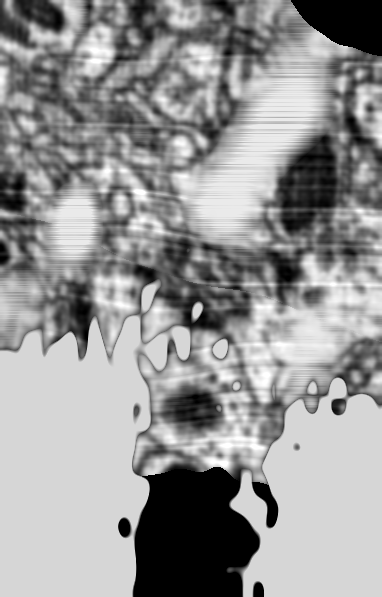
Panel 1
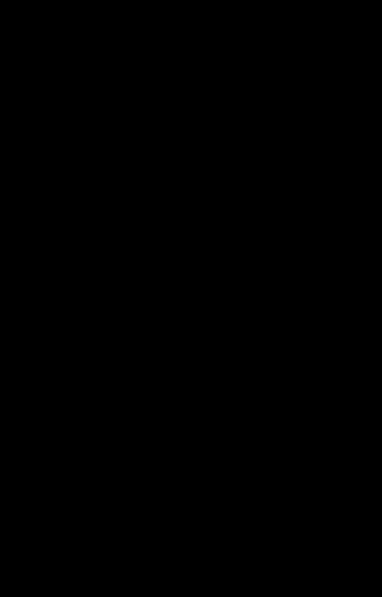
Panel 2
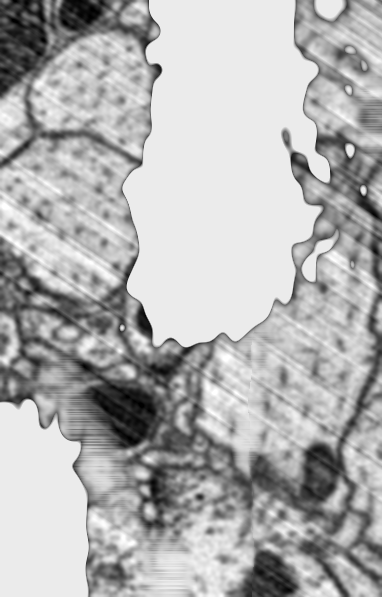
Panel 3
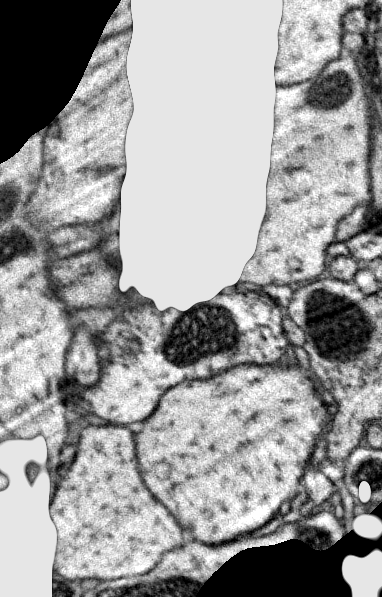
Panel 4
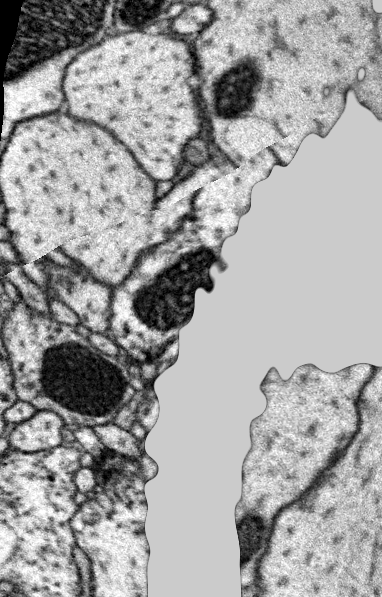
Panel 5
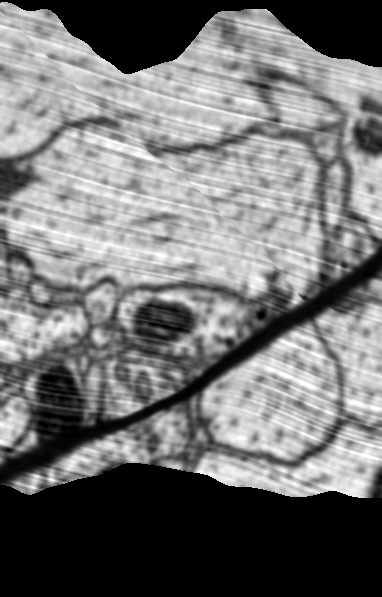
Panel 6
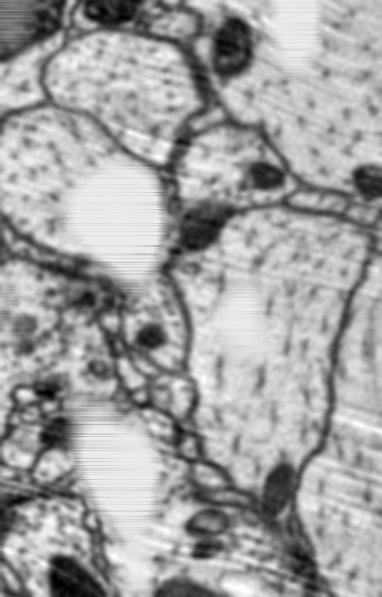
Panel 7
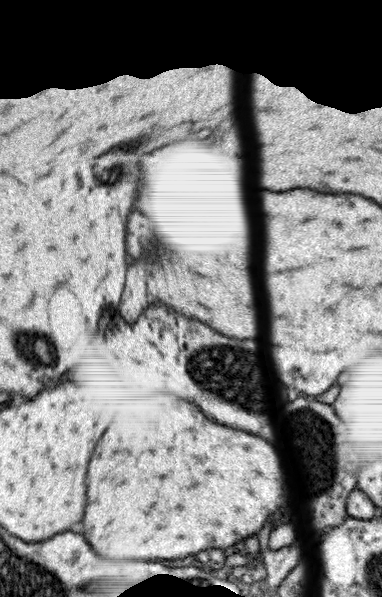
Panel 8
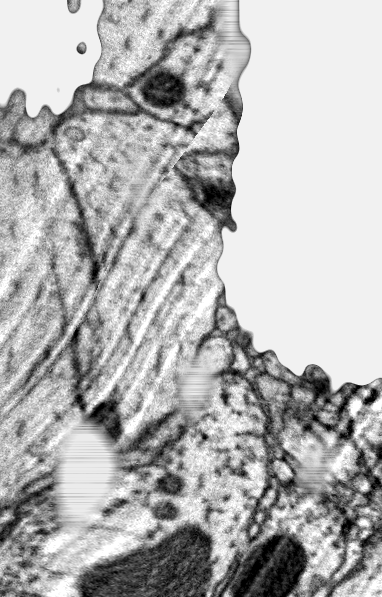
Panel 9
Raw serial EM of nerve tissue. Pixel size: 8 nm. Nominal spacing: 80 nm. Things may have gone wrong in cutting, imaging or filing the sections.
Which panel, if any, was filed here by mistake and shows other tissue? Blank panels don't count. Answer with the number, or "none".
1

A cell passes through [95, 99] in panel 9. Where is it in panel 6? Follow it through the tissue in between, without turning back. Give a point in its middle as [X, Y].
[332, 204]

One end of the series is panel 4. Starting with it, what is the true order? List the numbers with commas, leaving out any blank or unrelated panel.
4, 8, 5, 3, 6, 7, 9

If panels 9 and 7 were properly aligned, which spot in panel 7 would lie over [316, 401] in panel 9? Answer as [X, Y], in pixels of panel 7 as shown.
[51, 410]

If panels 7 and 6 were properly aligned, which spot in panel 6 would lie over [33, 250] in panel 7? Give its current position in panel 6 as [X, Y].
[202, 417]

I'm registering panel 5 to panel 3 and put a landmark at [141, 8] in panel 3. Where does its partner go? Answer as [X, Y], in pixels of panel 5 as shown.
[200, 13]

